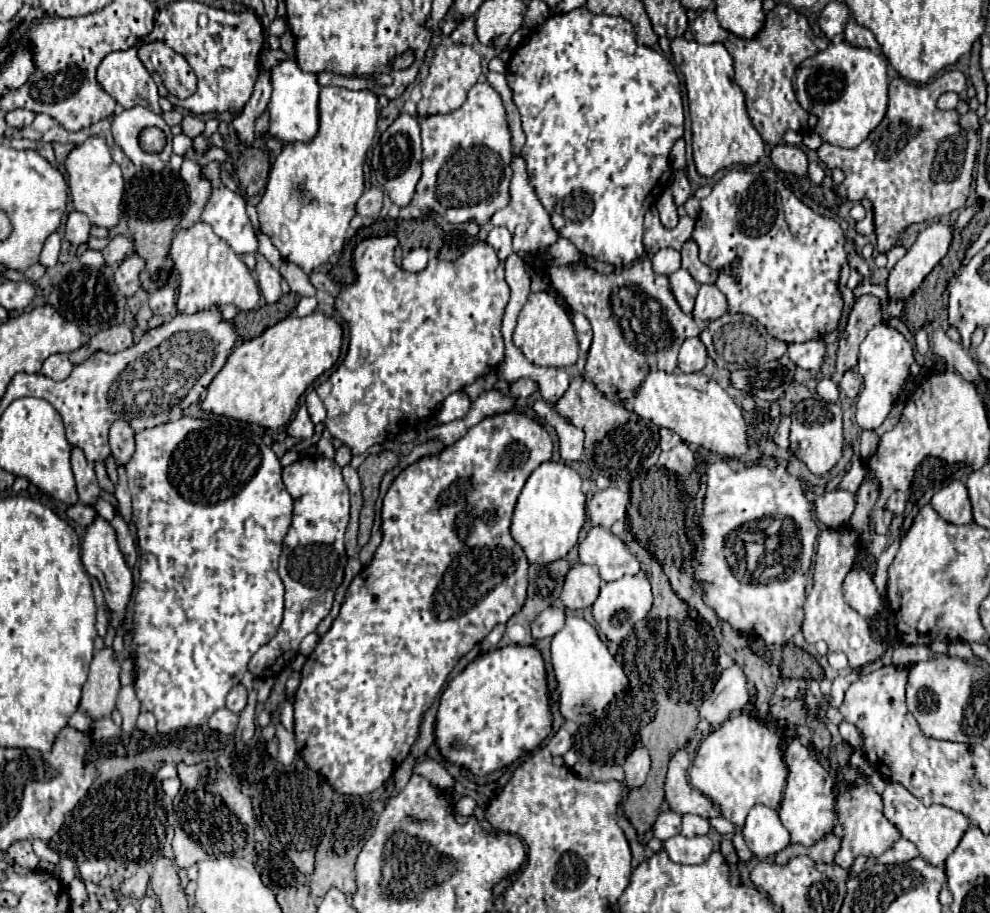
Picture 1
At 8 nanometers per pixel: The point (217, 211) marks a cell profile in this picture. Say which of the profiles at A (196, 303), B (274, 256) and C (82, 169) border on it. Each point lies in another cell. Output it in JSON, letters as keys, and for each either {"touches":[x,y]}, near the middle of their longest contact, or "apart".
{"A":{"touches":[220,237]},"B":{"touches":[257,241]},"C":"apart"}

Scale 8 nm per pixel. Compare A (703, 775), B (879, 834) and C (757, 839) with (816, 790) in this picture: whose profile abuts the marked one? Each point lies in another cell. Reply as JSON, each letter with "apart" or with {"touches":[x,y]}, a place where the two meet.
{"A":{"touches":[787,775]},"B":{"touches":[835,812]},"C":{"touches":[783,826]}}

